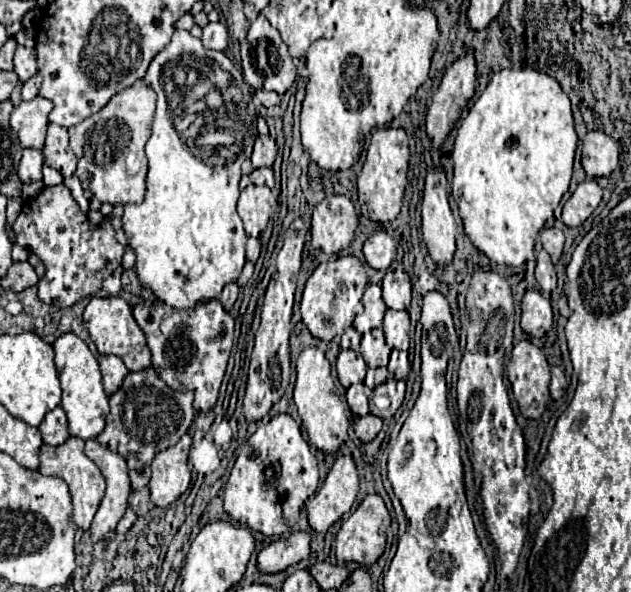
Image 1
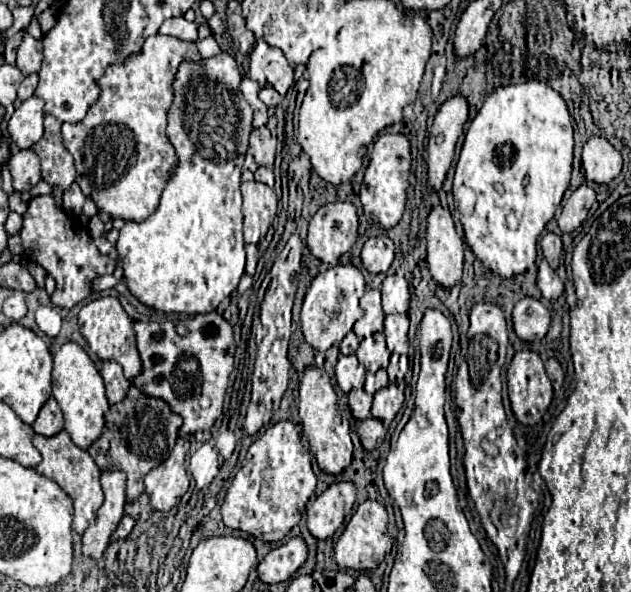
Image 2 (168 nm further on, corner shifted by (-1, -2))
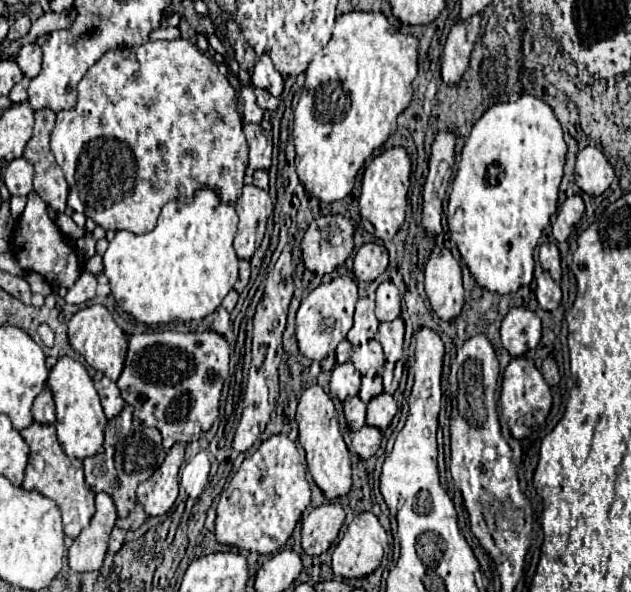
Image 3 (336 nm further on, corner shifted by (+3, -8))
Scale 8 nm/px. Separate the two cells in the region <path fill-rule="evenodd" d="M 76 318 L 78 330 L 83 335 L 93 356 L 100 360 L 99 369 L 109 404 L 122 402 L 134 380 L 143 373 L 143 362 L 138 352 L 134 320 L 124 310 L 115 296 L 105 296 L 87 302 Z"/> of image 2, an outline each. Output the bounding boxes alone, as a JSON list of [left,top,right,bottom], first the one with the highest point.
[[76,296,143,381],[99,361,132,404]]

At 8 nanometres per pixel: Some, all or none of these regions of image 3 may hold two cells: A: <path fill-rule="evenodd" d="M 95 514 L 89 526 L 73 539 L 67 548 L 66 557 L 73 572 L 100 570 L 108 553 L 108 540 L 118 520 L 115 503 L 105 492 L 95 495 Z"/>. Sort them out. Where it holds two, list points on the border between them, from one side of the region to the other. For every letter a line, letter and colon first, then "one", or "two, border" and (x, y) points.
A: one

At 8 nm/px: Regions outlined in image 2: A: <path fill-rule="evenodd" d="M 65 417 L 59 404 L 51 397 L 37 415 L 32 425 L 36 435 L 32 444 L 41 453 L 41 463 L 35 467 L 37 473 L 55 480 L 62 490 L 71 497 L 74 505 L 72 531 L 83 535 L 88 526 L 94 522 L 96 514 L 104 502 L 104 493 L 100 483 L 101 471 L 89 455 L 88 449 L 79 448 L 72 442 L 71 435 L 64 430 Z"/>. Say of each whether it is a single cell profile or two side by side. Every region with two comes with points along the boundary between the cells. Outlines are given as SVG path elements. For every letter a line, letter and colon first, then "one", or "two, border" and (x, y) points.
A: two, border (63, 430), (52, 436), (36, 434)

